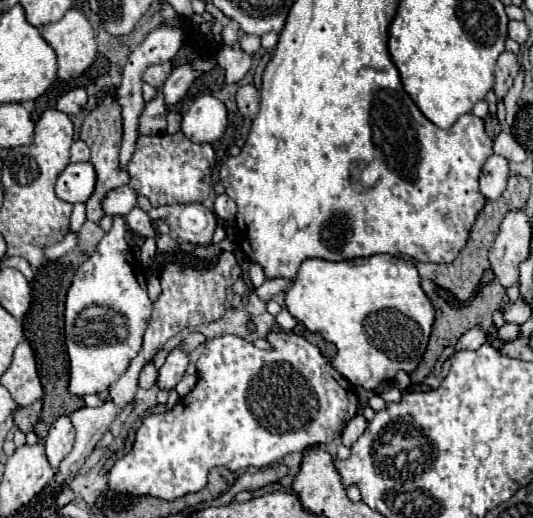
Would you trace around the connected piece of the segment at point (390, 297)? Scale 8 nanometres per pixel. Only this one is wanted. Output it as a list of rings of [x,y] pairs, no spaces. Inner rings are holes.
[[[371,255],[345,261],[307,259],[301,263],[297,277],[285,291],[285,307],[297,321],[307,327],[307,331],[319,333],[325,341],[335,343],[339,353],[331,365],[349,383],[361,385],[365,389],[375,389],[381,381],[393,379],[399,369],[411,373],[425,353],[435,319],[431,301],[419,285],[419,273],[415,265],[393,255]]]

